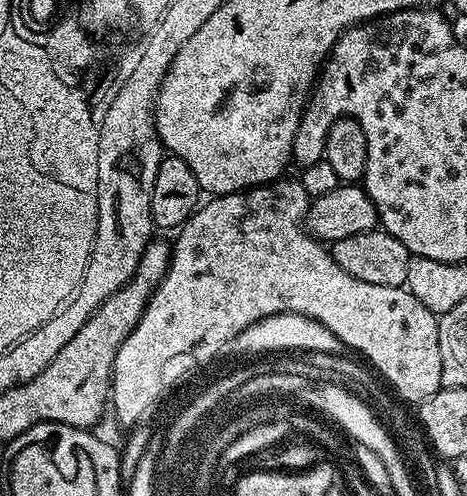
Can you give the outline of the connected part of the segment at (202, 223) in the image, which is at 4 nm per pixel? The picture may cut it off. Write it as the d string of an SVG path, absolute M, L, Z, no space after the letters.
M280 176L266 186L253 186L236 194L208 197L190 220L179 227L169 268L147 301L141 320L121 344L111 369L109 402L113 410L115 406L115 414L125 428L142 423L150 410L158 408L162 398L170 399L174 384L188 371L195 370L201 360L220 357L233 336L281 313L304 314L319 321L344 342L348 351L364 354L359 356L378 371L382 381L404 403L421 403L443 386L438 317L403 286L365 284L365 280L349 276L333 260L330 249L307 229L307 193L298 177L287 177Z

